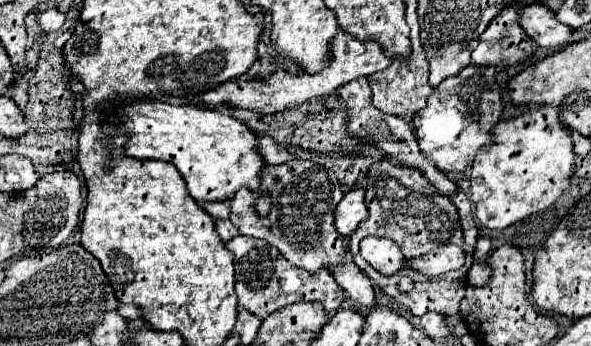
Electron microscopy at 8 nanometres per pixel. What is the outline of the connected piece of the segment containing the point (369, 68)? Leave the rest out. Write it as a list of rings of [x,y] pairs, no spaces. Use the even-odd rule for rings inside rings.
[[[339,29],[337,37],[333,39],[333,47],[331,47],[331,63],[329,63],[329,67],[325,67],[325,71],[319,71],[317,75],[309,75],[305,71],[297,71],[293,75],[287,71],[279,71],[279,73],[273,73],[261,81],[249,79],[247,75],[243,75],[241,79],[233,79],[233,83],[223,83],[221,87],[215,87],[213,91],[207,91],[205,95],[199,95],[195,99],[205,103],[207,107],[229,103],[229,105],[235,105],[241,109],[253,109],[259,113],[277,113],[287,107],[301,105],[301,103],[309,101],[311,97],[329,95],[337,87],[349,83],[351,79],[357,79],[361,75],[373,75],[375,71],[385,69],[389,63],[391,63],[389,57],[385,57],[385,53],[381,51],[381,47],[375,41],[359,41]]]

